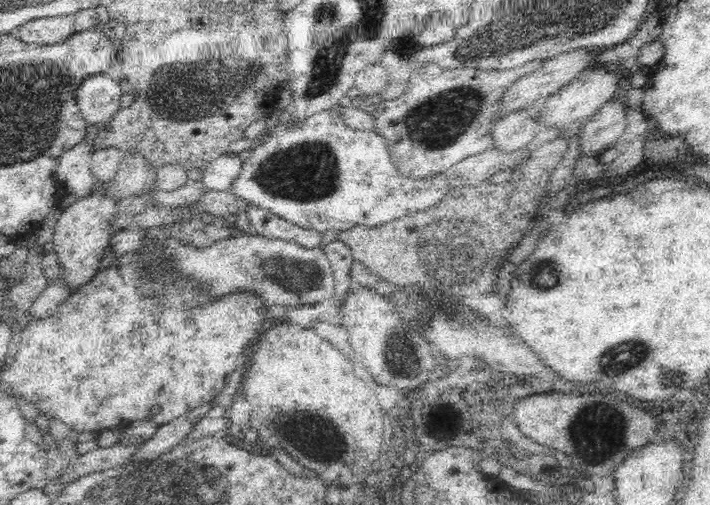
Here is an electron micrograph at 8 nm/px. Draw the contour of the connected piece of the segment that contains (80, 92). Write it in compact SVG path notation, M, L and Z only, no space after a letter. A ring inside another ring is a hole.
M108 73L87 76L78 85L75 99L88 126L104 130L120 108L123 95L119 85Z

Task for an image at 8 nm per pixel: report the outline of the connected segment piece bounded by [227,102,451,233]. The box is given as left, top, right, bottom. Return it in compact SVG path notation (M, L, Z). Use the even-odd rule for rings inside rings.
M346 102L308 116L297 126L278 126L272 123L268 131L270 137L264 144L249 148L250 152L248 158L243 160L242 170L227 191L242 202L273 212L300 228L320 233L328 230L344 231L358 224L380 226L390 220L402 218L408 212L426 210L438 204L451 189L445 173L434 178L411 178L405 176L404 172L399 172L389 156L390 152L387 152L384 137L373 131L360 131L344 124L339 113L344 108L344 103Z

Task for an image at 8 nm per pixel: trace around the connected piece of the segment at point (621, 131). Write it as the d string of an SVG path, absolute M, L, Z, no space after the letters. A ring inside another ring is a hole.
M621 97L603 104L580 130L582 138L579 139L579 154L596 157L604 155L607 147L625 134L627 108L626 100Z

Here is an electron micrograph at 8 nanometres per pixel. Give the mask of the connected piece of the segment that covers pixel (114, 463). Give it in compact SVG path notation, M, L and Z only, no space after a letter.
M118 442L107 448L98 448L84 455L78 455L70 466L66 466L64 474L58 476L58 483L68 485L81 477L94 472L103 472L107 469L127 464L129 458L140 448Z

